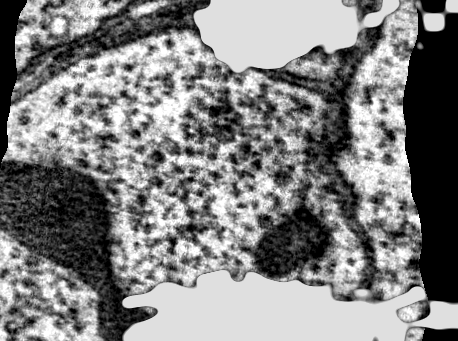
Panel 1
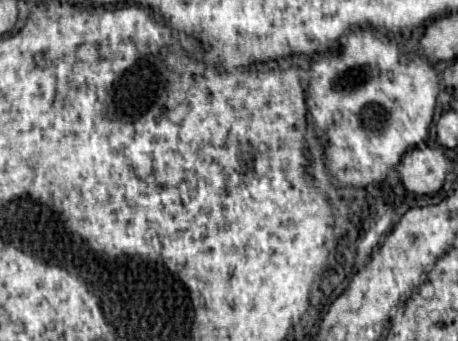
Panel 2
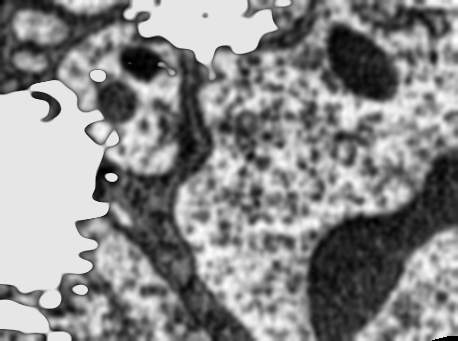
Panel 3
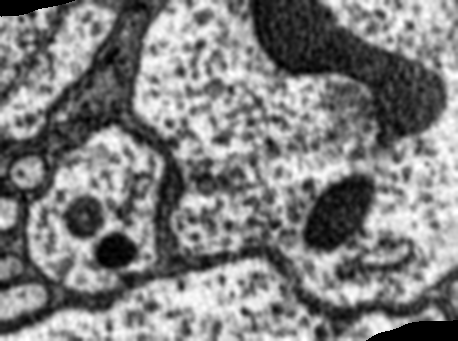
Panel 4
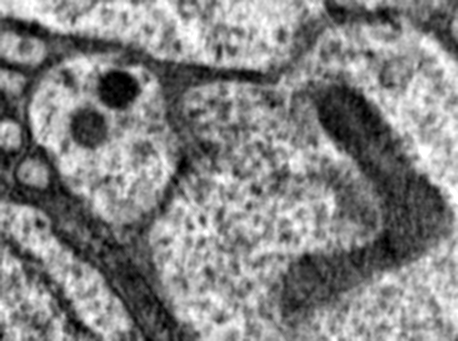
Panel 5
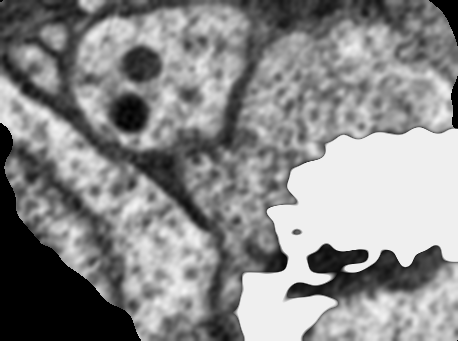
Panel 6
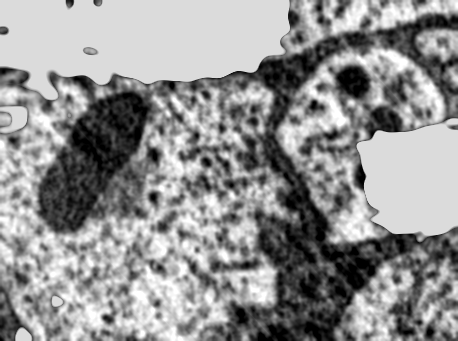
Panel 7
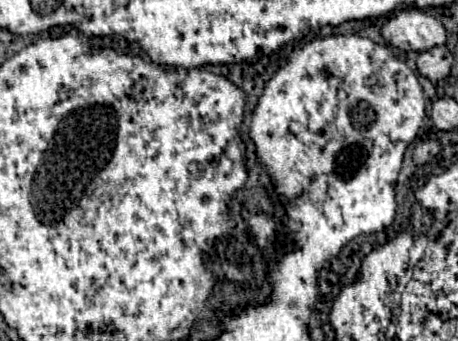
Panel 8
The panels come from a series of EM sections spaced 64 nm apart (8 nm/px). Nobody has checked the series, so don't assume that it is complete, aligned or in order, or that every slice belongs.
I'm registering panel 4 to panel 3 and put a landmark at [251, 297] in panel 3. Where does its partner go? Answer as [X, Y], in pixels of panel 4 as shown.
[189, 8]

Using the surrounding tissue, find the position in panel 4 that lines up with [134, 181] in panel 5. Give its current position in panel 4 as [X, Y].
[127, 156]

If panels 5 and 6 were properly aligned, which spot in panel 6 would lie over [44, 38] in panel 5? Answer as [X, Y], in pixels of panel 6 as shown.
[40, 89]

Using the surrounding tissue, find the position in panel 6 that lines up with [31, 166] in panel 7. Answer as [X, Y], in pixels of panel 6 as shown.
[402, 307]

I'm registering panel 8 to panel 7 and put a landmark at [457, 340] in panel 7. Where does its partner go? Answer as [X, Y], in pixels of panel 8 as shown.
[448, 323]

